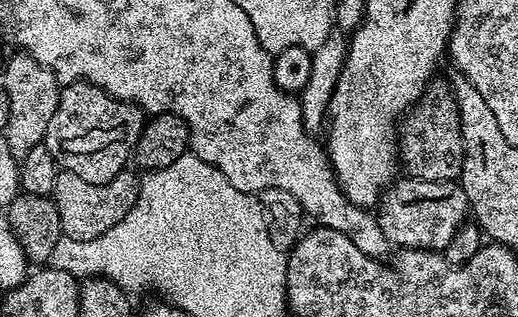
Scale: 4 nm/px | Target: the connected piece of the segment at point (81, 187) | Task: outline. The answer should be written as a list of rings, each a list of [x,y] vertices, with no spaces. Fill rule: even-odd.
[[[133,169],[121,171],[114,179],[103,185],[91,185],[91,181],[83,181],[83,177],[75,177],[75,173],[58,170],[51,197],[59,209],[62,235],[75,237],[75,241],[91,241],[99,237],[99,233],[107,233],[111,225],[119,225],[119,221],[127,217],[131,205],[135,205],[139,197],[140,188],[138,172]]]

